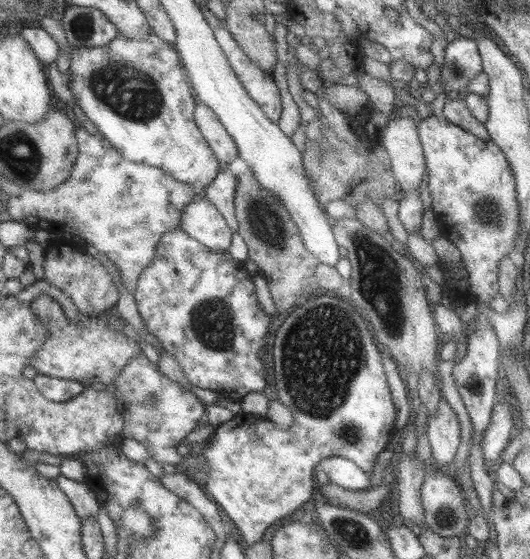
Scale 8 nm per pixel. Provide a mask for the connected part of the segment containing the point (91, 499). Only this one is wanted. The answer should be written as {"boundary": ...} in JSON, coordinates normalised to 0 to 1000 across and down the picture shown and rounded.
{"boundary":[[[117,848],[111,850],[106,860],[115,875],[123,878],[130,894],[136,896],[136,903],[153,928],[185,923],[192,903],[181,882],[168,871],[168,866],[128,857]]]}

